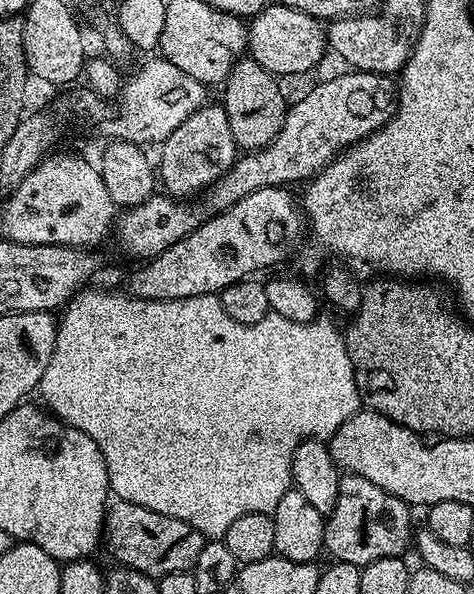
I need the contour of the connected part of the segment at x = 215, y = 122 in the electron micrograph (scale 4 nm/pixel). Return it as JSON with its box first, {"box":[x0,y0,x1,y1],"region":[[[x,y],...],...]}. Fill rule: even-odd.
{"box":[159,102,239,198],"region":[[[206,102],[202,108],[195,110],[179,130],[169,135],[167,139],[159,146],[161,152],[161,164],[159,160],[159,180],[163,185],[164,191],[174,198],[193,198],[196,194],[204,193],[205,189],[210,188],[222,174],[230,168],[233,161],[239,155],[239,149],[232,137],[231,125],[228,121],[227,114],[220,103]]]}

